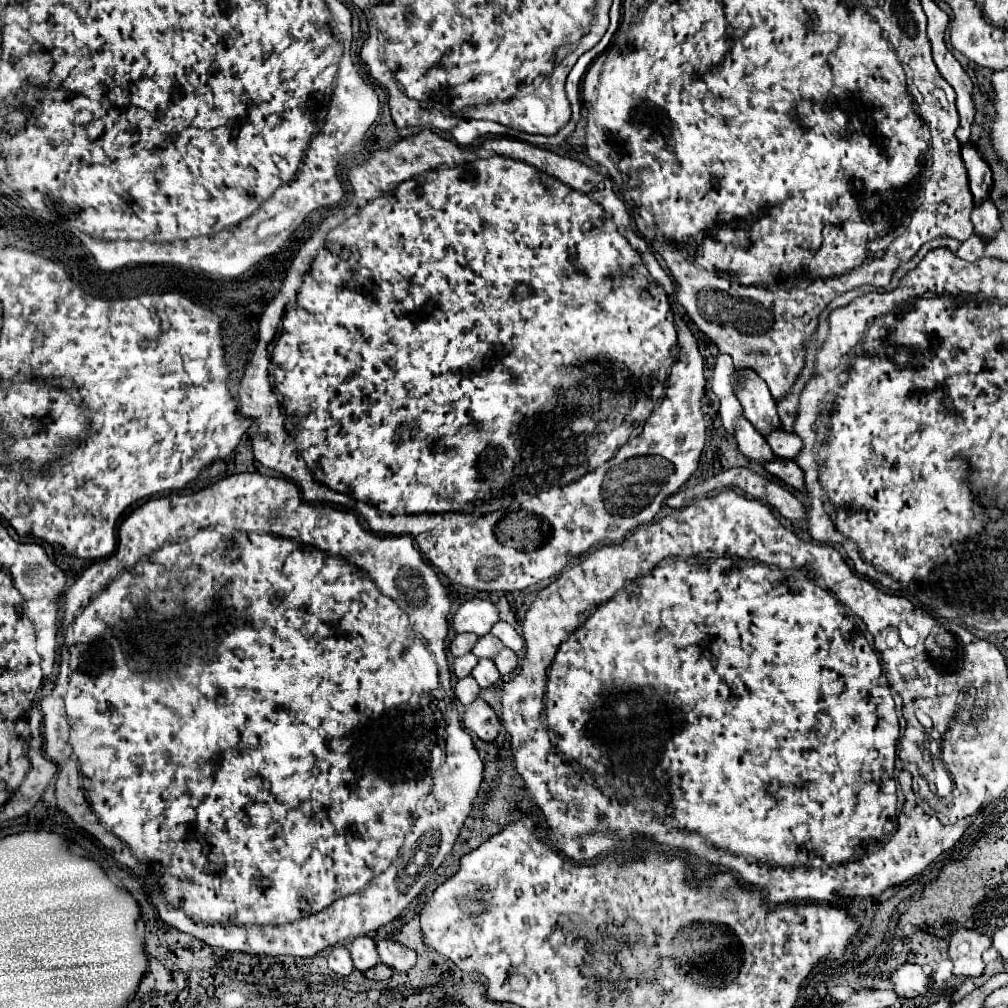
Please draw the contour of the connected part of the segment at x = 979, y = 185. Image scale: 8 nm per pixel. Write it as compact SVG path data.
M964 144L962 146L962 158L970 176L970 190L974 194L974 200L978 202L984 198L984 194L990 194L992 190L992 172L990 166L984 162L982 154L974 144Z

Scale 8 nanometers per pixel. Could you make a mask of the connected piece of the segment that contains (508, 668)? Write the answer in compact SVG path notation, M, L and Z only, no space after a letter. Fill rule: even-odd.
M502 648L500 654L494 658L494 664L496 664L498 672L500 672L502 676L506 676L506 674L510 674L510 672L518 666L518 656L516 656L516 652L512 652L510 648Z

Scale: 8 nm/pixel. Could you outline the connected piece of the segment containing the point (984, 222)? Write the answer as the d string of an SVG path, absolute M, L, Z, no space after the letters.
M984 198L978 206L972 208L972 224L974 232L982 236L994 236L994 232L1000 228L1000 218L994 202L990 198Z

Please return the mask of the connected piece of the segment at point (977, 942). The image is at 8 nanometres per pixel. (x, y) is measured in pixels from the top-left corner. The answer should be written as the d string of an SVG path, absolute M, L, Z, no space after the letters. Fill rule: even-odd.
M956 928L950 936L948 956L954 962L954 976L980 976L984 972L982 952L990 946L990 938L978 930Z

